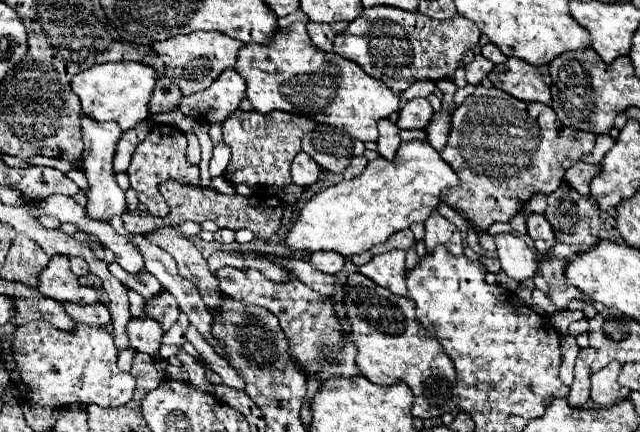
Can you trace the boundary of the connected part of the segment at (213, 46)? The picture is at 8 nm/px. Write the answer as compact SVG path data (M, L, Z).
M196 31L190 35L176 35L166 41L160 41L152 45L152 49L158 53L162 63L166 65L166 75L172 77L172 81L180 87L182 95L192 95L200 89L206 89L212 85L212 81L228 67L234 67L238 61L238 51L244 43L216 31Z

